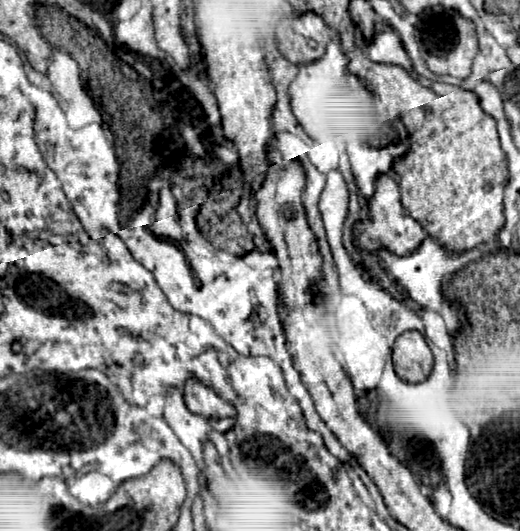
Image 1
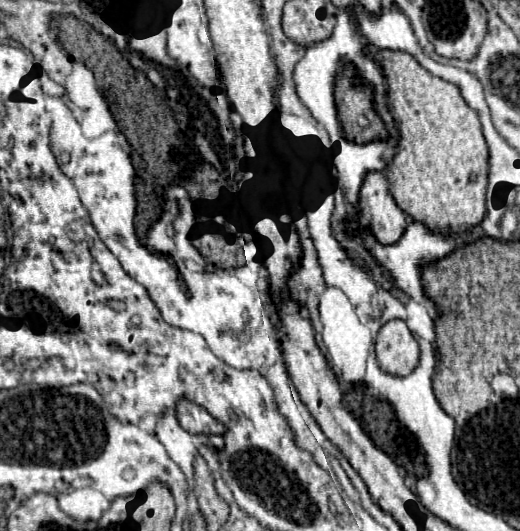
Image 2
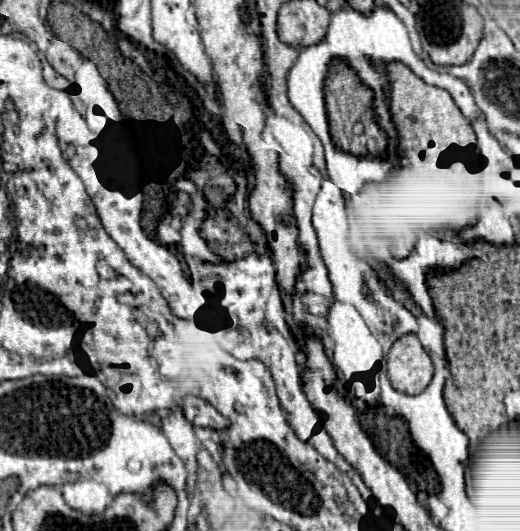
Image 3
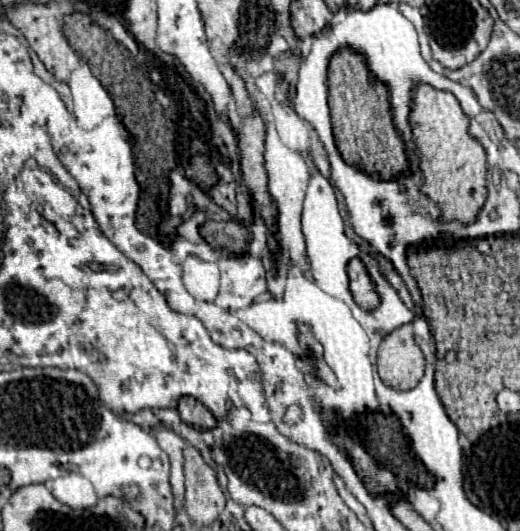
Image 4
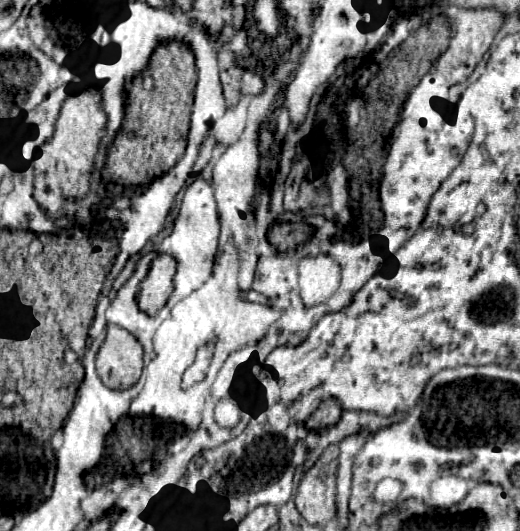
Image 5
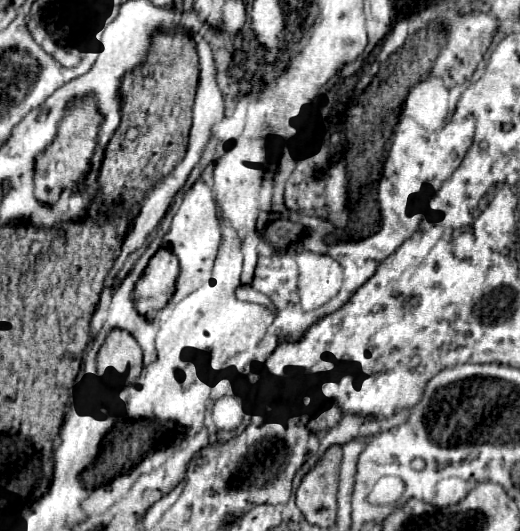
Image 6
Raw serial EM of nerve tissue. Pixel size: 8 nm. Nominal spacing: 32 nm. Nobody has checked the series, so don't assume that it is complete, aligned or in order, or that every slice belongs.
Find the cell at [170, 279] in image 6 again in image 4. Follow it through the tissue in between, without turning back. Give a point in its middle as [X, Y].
[364, 293]

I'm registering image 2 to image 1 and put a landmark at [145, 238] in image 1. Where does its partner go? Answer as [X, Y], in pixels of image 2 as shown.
[138, 254]

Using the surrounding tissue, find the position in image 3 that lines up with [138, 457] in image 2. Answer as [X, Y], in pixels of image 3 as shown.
[143, 450]

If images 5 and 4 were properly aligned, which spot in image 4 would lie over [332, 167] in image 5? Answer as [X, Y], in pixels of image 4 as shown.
[187, 167]

